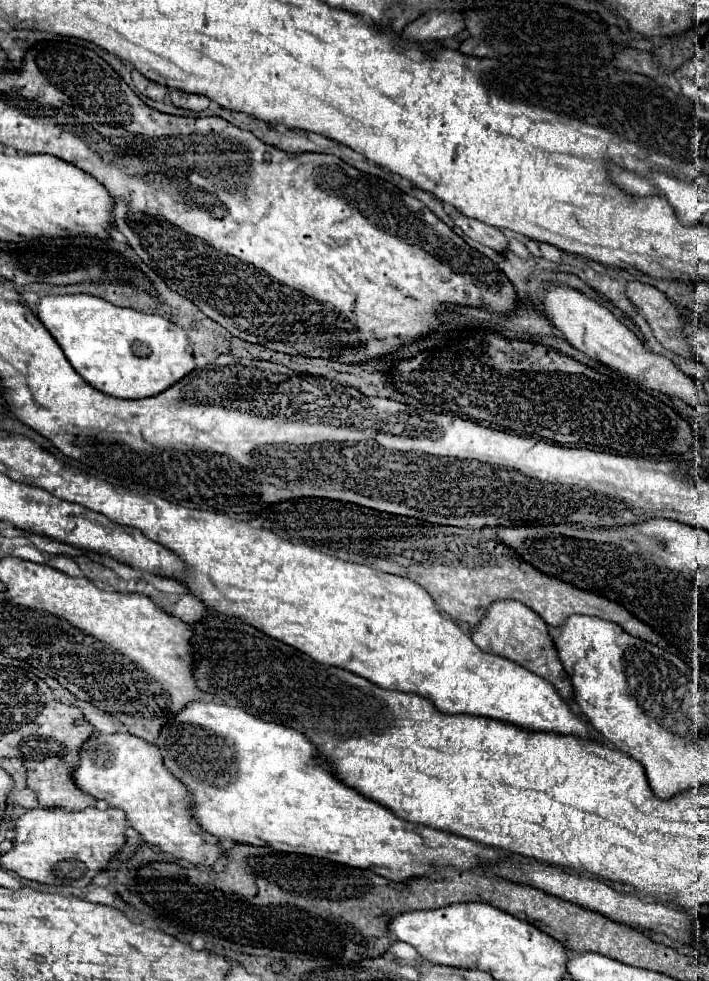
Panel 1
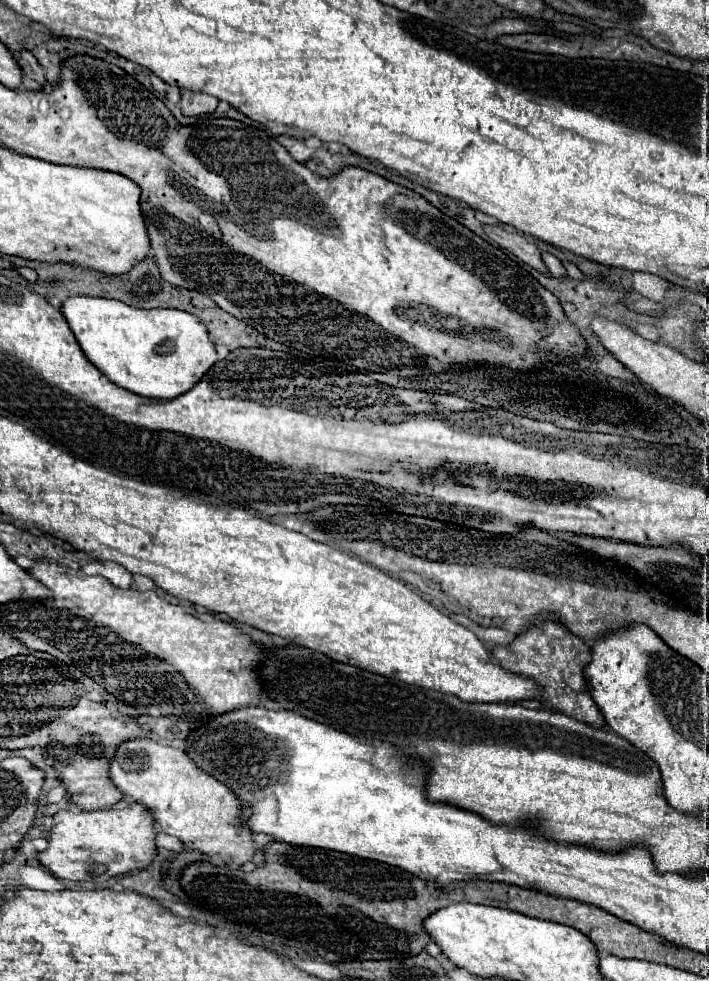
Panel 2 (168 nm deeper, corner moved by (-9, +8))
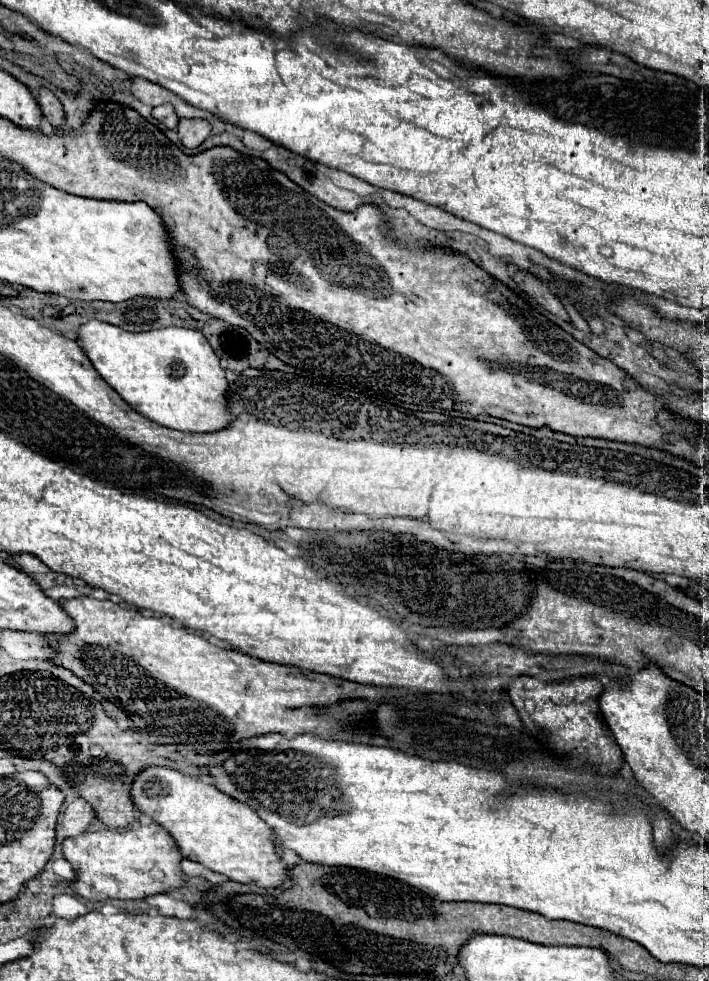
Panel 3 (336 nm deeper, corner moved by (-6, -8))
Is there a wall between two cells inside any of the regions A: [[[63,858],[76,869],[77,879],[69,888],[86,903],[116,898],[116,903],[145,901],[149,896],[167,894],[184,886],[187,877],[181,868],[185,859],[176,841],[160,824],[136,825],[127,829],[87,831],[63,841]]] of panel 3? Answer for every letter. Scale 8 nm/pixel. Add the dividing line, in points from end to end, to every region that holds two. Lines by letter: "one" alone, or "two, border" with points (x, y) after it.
A: one

